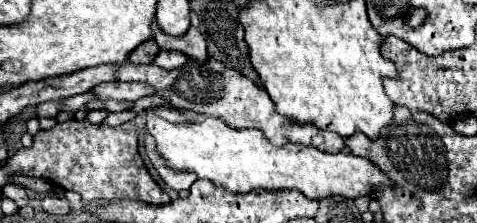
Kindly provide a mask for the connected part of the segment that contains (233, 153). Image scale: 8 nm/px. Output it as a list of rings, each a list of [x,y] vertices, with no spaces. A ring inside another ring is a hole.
[[[148,109],[146,127],[156,139],[158,155],[162,155],[166,167],[196,173],[198,179],[208,179],[216,187],[224,187],[232,193],[248,193],[254,189],[298,189],[308,199],[324,199],[330,195],[356,199],[370,193],[372,185],[390,183],[390,179],[364,157],[356,157],[352,153],[326,153],[306,145],[276,147],[268,143],[264,133],[256,129],[234,129],[216,117],[204,117],[204,121],[170,123]]]

